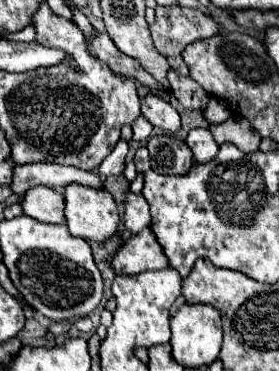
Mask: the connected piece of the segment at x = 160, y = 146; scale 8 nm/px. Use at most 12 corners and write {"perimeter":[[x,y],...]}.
{"perimeter":[[175,136],[147,142],[151,168],[183,176],[193,166],[189,146]]}

